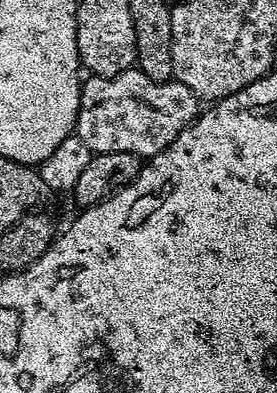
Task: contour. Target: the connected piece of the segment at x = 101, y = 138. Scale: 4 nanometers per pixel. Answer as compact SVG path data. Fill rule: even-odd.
M130 69L110 79L94 75L82 82L75 134L94 155L131 153L152 157L167 149L198 114L199 100L187 85L176 81L156 83L140 69Z

